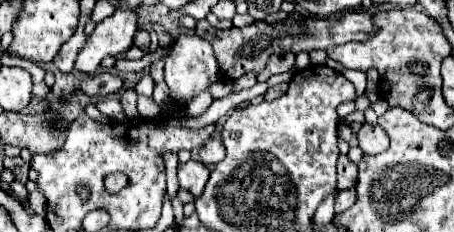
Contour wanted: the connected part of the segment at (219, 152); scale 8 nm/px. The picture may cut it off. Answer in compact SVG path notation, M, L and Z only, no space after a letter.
M209 138L201 148L199 148L199 154L201 154L201 162L207 164L207 166L215 166L219 160L225 158L225 146L221 140L217 138Z

